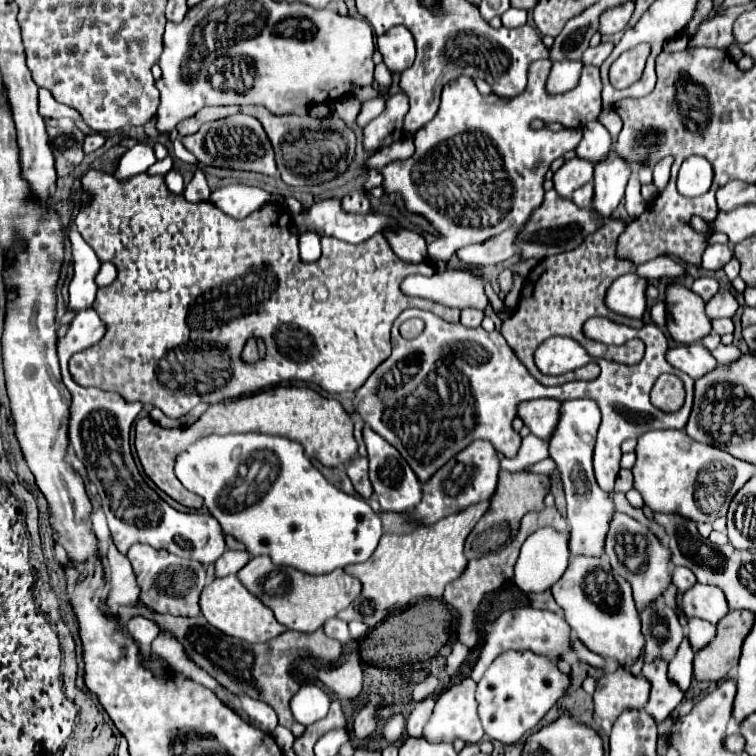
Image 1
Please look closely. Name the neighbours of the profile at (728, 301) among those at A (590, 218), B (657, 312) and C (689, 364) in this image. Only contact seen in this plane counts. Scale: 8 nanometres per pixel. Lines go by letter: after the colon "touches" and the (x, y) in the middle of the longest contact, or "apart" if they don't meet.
A: apart
B: apart
C: apart

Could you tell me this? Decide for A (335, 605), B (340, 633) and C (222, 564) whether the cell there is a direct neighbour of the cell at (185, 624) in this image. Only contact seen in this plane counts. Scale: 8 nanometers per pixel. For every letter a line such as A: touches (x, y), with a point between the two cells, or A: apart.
A: touches (304, 631)
B: touches (332, 637)
C: apart

